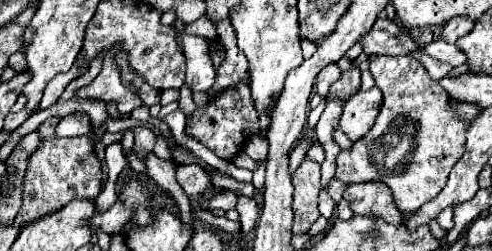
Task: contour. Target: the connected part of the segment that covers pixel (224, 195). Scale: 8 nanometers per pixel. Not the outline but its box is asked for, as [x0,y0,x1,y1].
[208,190,237,211]

